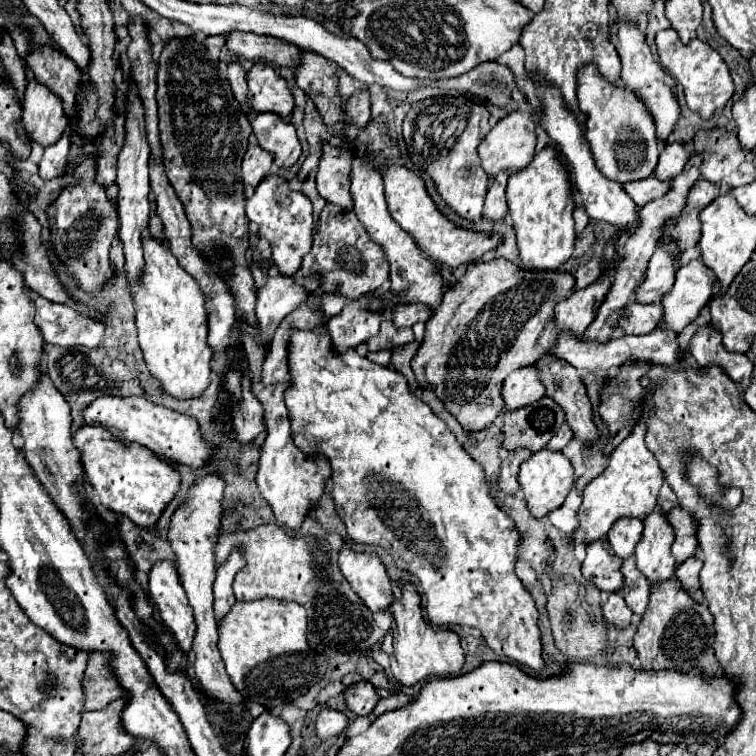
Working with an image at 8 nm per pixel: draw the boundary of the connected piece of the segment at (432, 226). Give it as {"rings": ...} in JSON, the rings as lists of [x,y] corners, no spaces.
{"rings":[[[389,165],[385,169],[383,181],[385,181],[385,199],[387,199],[389,215],[403,231],[407,231],[413,237],[413,241],[423,251],[423,255],[427,255],[435,265],[441,265],[443,269],[457,269],[463,263],[467,265],[479,259],[483,253],[491,251],[499,243],[499,237],[487,239],[487,235],[483,233],[465,231],[455,227],[451,221],[447,221],[429,199],[425,183],[415,171],[401,165]]]}

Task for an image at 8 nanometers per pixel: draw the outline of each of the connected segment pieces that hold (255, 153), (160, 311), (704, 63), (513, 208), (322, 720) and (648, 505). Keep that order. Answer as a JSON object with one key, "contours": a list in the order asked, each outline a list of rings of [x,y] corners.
{"contours":[[[[259,145],[249,147],[245,157],[243,157],[243,183],[257,187],[259,181],[269,175],[271,171],[271,163],[273,163],[273,155],[265,149],[261,149]]],[[[145,237],[143,243],[145,249],[145,275],[141,277],[141,287],[137,287],[137,291],[133,291],[133,303],[135,303],[135,323],[137,323],[137,331],[139,331],[139,347],[143,351],[147,369],[151,371],[151,375],[155,379],[161,381],[163,391],[169,397],[175,399],[197,399],[211,381],[211,357],[213,357],[213,349],[207,343],[207,309],[205,309],[205,297],[201,293],[199,283],[187,273],[183,271],[183,267],[177,263],[177,259],[171,255],[167,243],[157,243],[151,237]]],[[[673,29],[659,31],[655,37],[655,43],[657,43],[657,53],[663,69],[683,85],[685,99],[691,111],[695,111],[697,115],[701,115],[701,119],[707,121],[715,115],[715,111],[727,105],[727,101],[733,97],[733,91],[735,91],[733,79],[729,75],[725,61],[711,45],[703,43],[701,39],[691,39],[689,43],[681,43]]],[[[547,145],[539,155],[533,157],[525,171],[509,177],[507,203],[523,265],[527,269],[559,269],[571,257],[575,245],[575,223],[571,217],[575,201],[565,163],[559,159],[555,147]]],[[[331,707],[321,709],[315,719],[315,735],[321,741],[339,737],[347,727],[349,727],[349,717],[337,709],[331,709]]],[[[637,419],[633,431],[621,445],[615,447],[609,465],[605,471],[595,477],[583,491],[583,503],[577,511],[579,527],[569,535],[569,547],[589,545],[599,539],[605,539],[607,531],[623,517],[639,517],[645,519],[657,507],[657,493],[663,485],[663,471],[659,463],[653,459],[653,453],[645,447],[645,425]]]]}

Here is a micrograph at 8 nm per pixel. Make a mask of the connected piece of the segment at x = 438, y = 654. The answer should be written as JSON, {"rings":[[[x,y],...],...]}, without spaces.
{"rings":[[[405,585],[401,589],[403,597],[393,603],[389,613],[393,615],[393,655],[391,655],[391,671],[397,681],[403,685],[415,685],[427,677],[449,677],[461,673],[465,665],[465,651],[459,643],[457,633],[453,631],[433,631],[429,623],[423,621],[421,615],[421,599],[413,585]]]}

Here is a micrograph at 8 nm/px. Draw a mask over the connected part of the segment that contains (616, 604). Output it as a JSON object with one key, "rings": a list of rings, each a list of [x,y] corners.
{"rings":[[[609,593],[607,601],[603,603],[603,617],[607,623],[615,625],[615,627],[629,627],[631,625],[631,609],[625,605],[625,599],[621,599],[619,593]]]}

